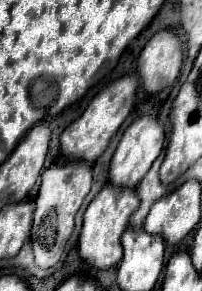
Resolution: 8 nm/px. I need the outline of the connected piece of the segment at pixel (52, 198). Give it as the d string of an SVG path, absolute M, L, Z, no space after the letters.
M82 162L54 164L48 170L44 170L40 192L36 198L34 226L32 226L32 238L30 238L36 264L42 270L52 268L60 260L64 246L74 230L74 216L80 210L90 188L92 188L92 166L86 166Z

